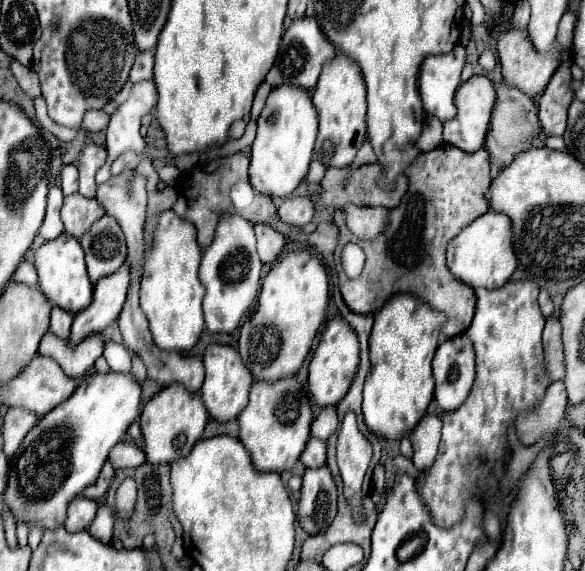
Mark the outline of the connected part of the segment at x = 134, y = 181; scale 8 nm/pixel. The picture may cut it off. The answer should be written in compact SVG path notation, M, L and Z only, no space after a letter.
M124 171L98 185L96 199L110 217L116 217L126 235L128 251L136 249L138 255L144 255L142 229L146 219L146 179L134 171Z

